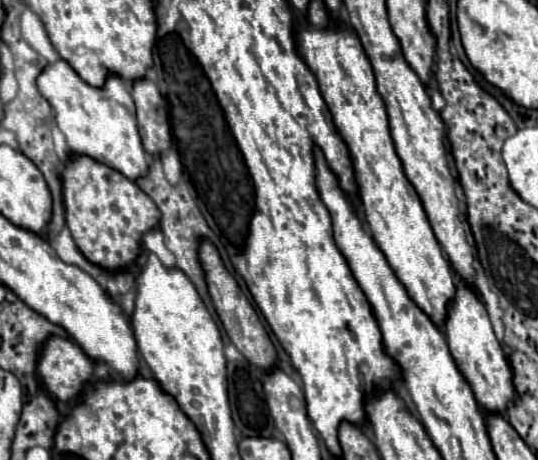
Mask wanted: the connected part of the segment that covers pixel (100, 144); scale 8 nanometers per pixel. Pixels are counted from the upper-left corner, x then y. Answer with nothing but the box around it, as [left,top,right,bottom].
[36,58,148,180]

